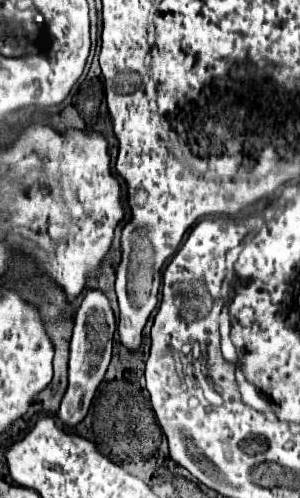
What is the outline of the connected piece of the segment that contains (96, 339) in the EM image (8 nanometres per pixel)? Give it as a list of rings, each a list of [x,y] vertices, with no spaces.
[[[88,290],[74,320],[74,334],[70,340],[70,364],[68,364],[68,390],[62,398],[60,410],[58,410],[58,420],[66,426],[76,426],[80,424],[88,408],[92,404],[92,398],[96,396],[98,386],[104,380],[104,374],[108,370],[110,358],[112,358],[112,342],[114,342],[114,314],[110,308],[108,298],[100,290]]]

